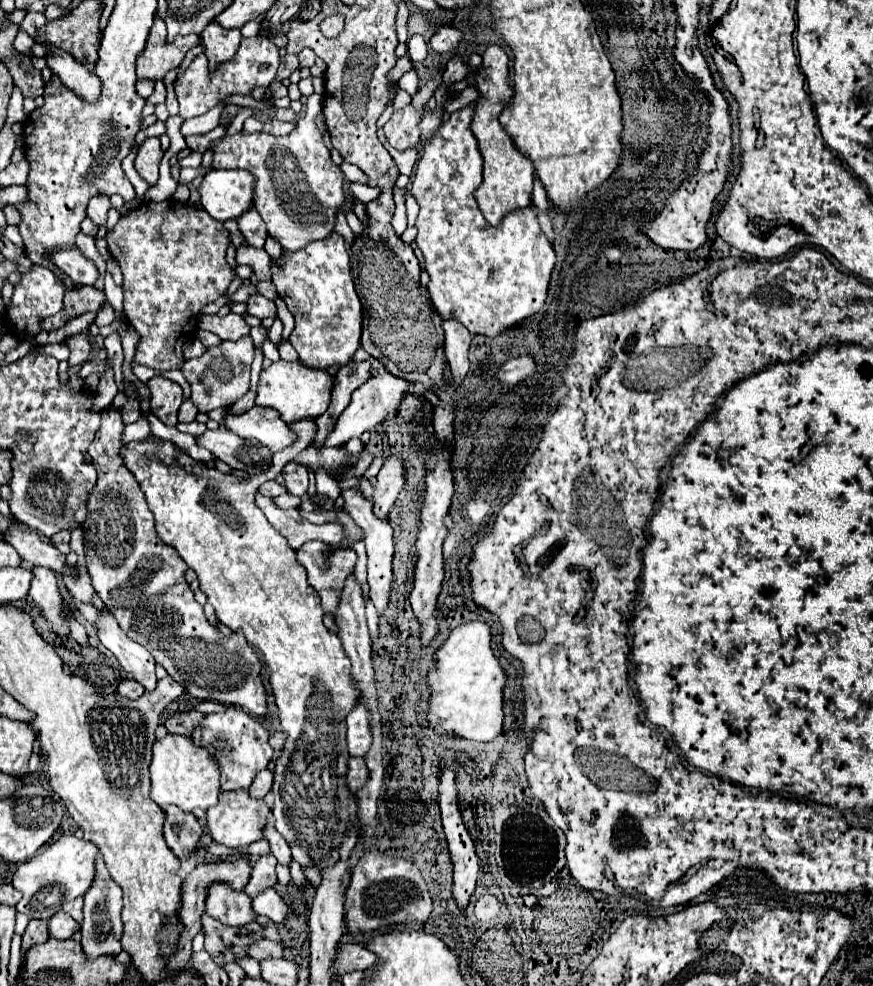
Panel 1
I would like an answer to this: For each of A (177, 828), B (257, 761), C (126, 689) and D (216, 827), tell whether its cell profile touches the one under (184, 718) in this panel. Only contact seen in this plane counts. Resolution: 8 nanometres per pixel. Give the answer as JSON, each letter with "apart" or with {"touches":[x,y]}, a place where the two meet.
{"A":"apart","B":{"touches":[194,726]},"C":"apart","D":"apart"}

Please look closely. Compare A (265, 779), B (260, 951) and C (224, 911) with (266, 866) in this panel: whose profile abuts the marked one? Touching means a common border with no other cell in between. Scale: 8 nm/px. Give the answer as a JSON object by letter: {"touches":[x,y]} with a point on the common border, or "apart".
{"A":"apart","B":"apart","C":{"touches":[247,894]}}

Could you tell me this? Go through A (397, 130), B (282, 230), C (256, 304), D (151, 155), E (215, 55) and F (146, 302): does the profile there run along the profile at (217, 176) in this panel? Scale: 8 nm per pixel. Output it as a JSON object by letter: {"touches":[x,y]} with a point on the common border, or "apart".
{"A":"apart","B":{"touches":[244,170]},"C":"apart","D":"apart","E":"apart","F":{"touches":[211,216]}}

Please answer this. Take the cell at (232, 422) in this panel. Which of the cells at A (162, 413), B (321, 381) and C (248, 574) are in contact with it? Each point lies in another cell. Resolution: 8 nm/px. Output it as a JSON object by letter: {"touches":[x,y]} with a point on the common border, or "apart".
{"A":"apart","B":{"touches":[274,410]},"C":{"touches":[291,440]}}

